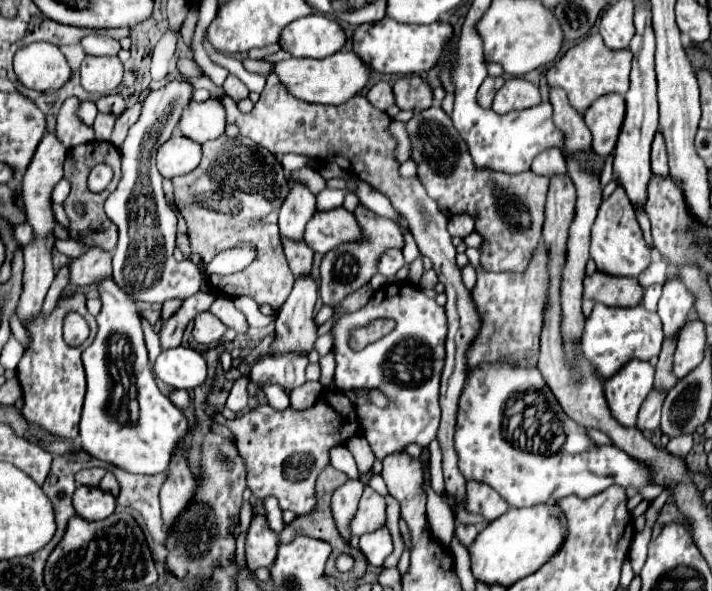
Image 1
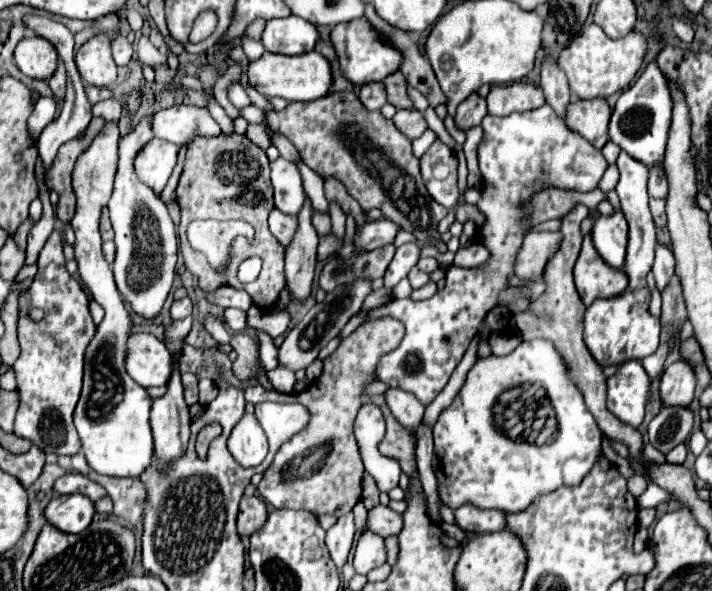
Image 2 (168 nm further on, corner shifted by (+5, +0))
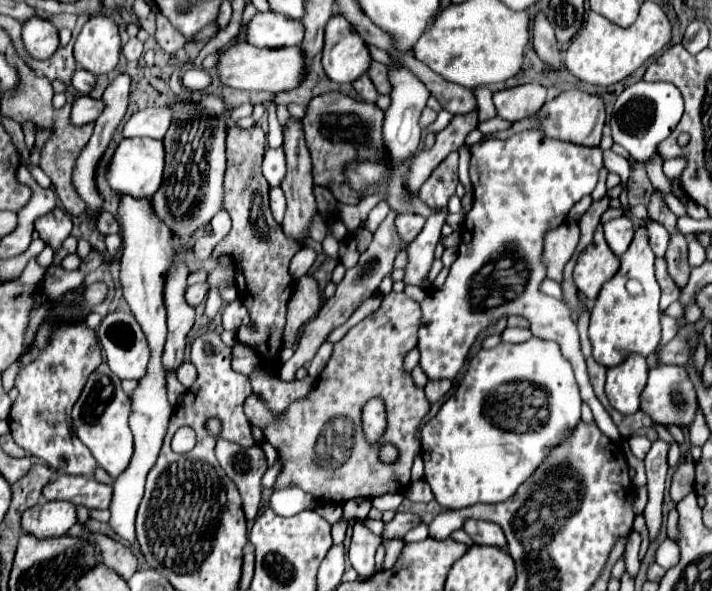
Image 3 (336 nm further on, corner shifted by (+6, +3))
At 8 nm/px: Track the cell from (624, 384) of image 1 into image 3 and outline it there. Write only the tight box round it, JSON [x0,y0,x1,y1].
[605,356,647,414]

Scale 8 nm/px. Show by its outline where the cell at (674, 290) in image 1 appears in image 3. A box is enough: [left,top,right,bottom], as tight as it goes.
[647,224,669,258]

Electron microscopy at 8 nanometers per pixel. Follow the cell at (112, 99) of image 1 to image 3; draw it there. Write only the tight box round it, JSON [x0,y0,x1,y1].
[73,70,97,94]

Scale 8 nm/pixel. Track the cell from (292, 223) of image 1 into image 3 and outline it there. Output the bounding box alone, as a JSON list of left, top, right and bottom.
[263,148,287,188]

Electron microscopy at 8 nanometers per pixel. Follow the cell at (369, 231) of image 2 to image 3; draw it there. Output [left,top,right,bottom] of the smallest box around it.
[395,214,425,242]

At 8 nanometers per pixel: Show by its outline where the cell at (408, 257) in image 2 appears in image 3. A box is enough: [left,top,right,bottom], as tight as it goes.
[403,212,447,284]

